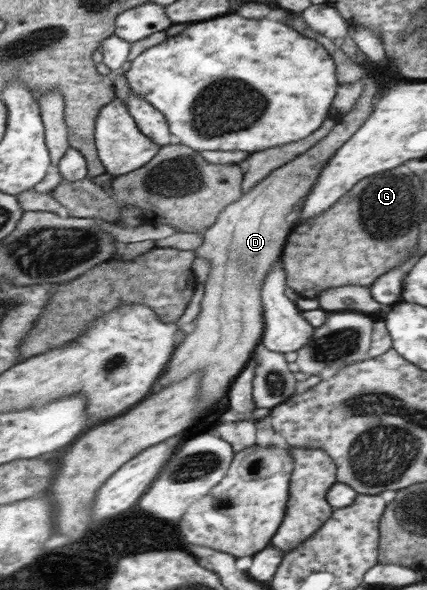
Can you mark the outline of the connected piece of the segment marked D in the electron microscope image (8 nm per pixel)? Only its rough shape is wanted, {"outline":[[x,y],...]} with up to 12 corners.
{"outline":[[379,83],[306,152],[223,207],[194,330],[150,394],[198,373],[210,406],[263,336],[264,274]]}

